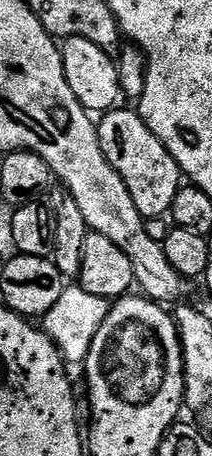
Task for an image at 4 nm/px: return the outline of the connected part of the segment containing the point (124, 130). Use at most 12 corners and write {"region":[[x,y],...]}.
{"region":[[139,111],[98,120],[102,154],[145,221],[167,217],[178,162]]}

